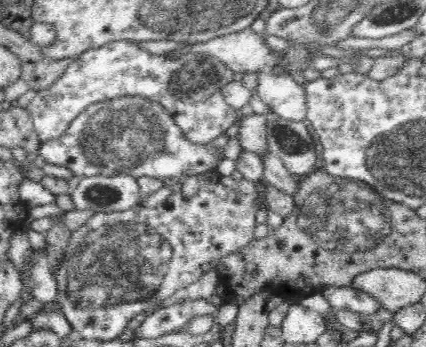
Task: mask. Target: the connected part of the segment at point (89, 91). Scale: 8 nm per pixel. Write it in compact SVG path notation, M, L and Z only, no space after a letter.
M117 40L86 50L78 56L65 72L49 87L36 92L29 101L27 110L33 120L34 130L41 143L59 138L68 127L91 104L119 98L119 96L141 96L150 100L152 105L161 106L181 129L181 133L192 144L209 145L222 136L236 122L237 110L227 105L221 93L227 84L235 79L234 72L223 62L203 54L183 54L177 60L169 60L166 55L155 55L138 47L138 41Z

